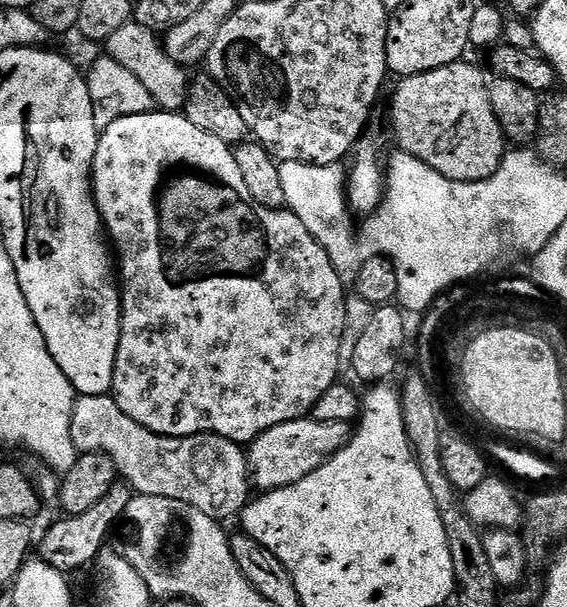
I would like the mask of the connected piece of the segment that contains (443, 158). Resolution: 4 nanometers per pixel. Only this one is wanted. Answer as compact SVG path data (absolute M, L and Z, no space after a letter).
M473 64L439 66L418 76L406 76L393 96L396 147L419 158L448 180L486 180L507 155L507 137L492 108L490 81Z

